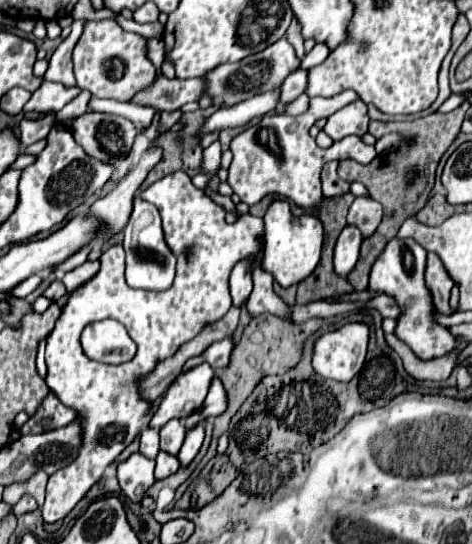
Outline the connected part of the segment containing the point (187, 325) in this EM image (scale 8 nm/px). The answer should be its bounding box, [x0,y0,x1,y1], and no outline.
[42,172,264,522]

